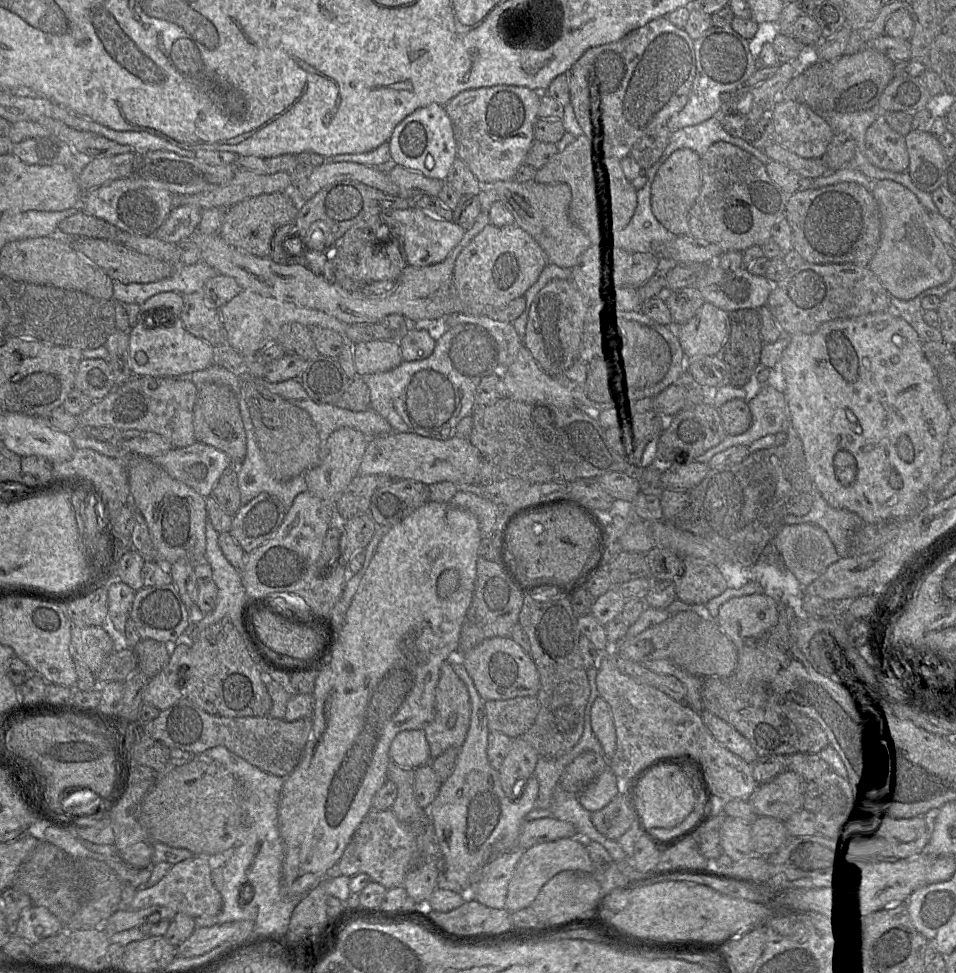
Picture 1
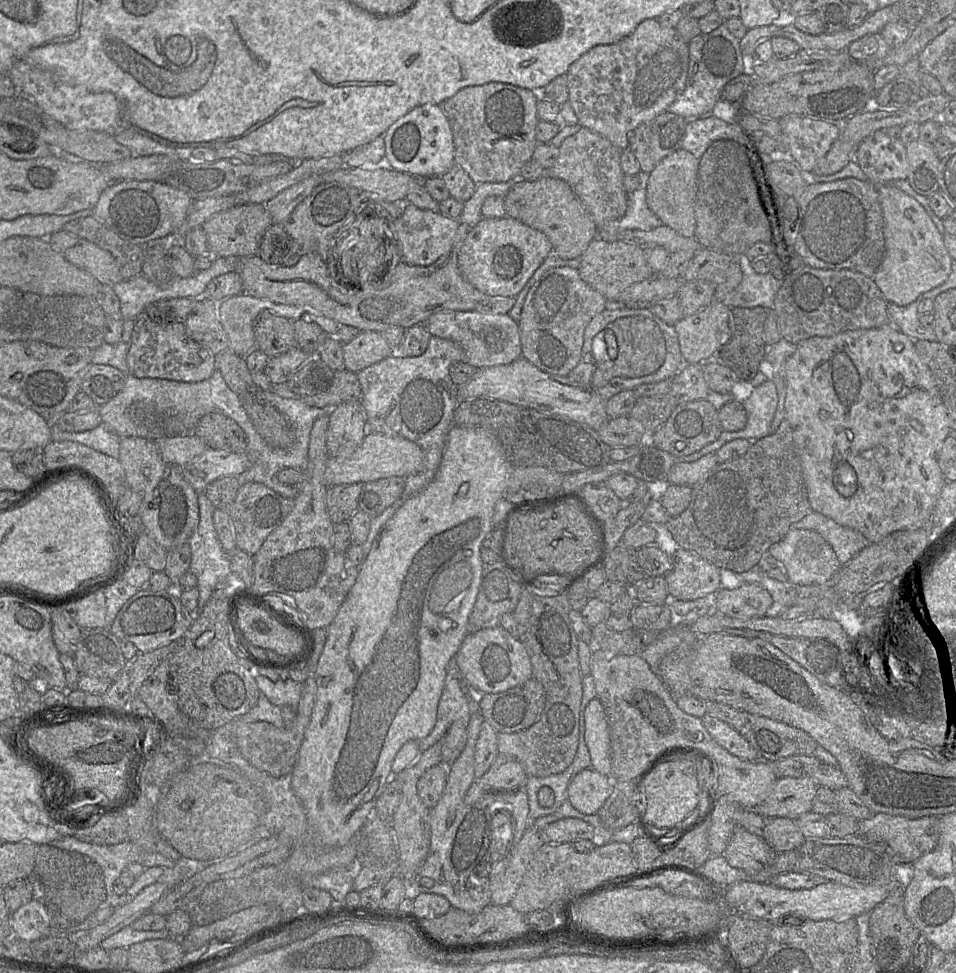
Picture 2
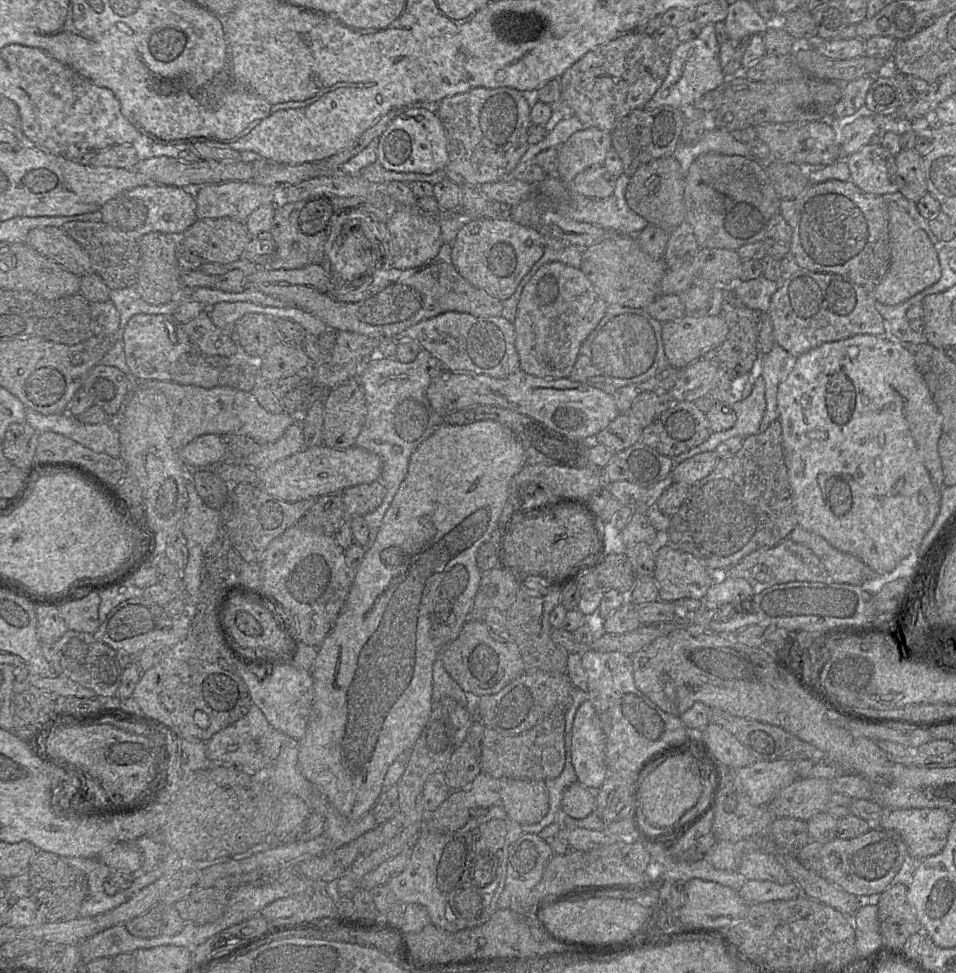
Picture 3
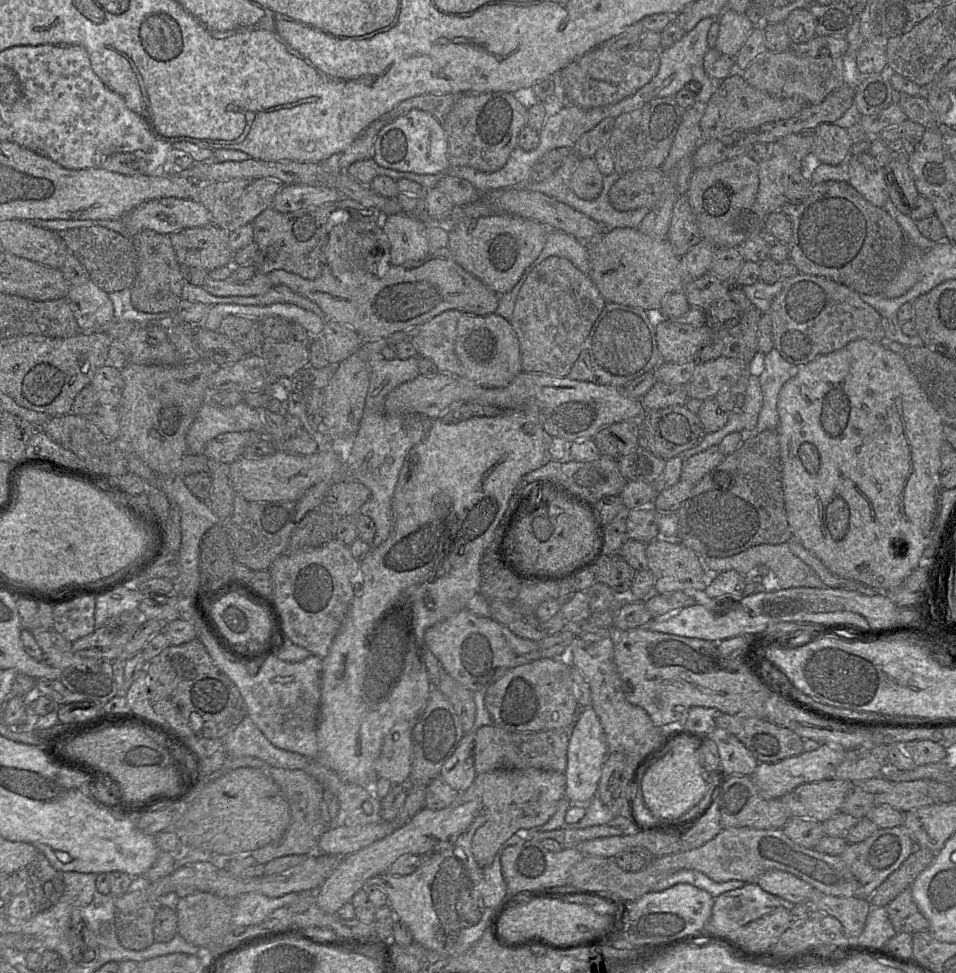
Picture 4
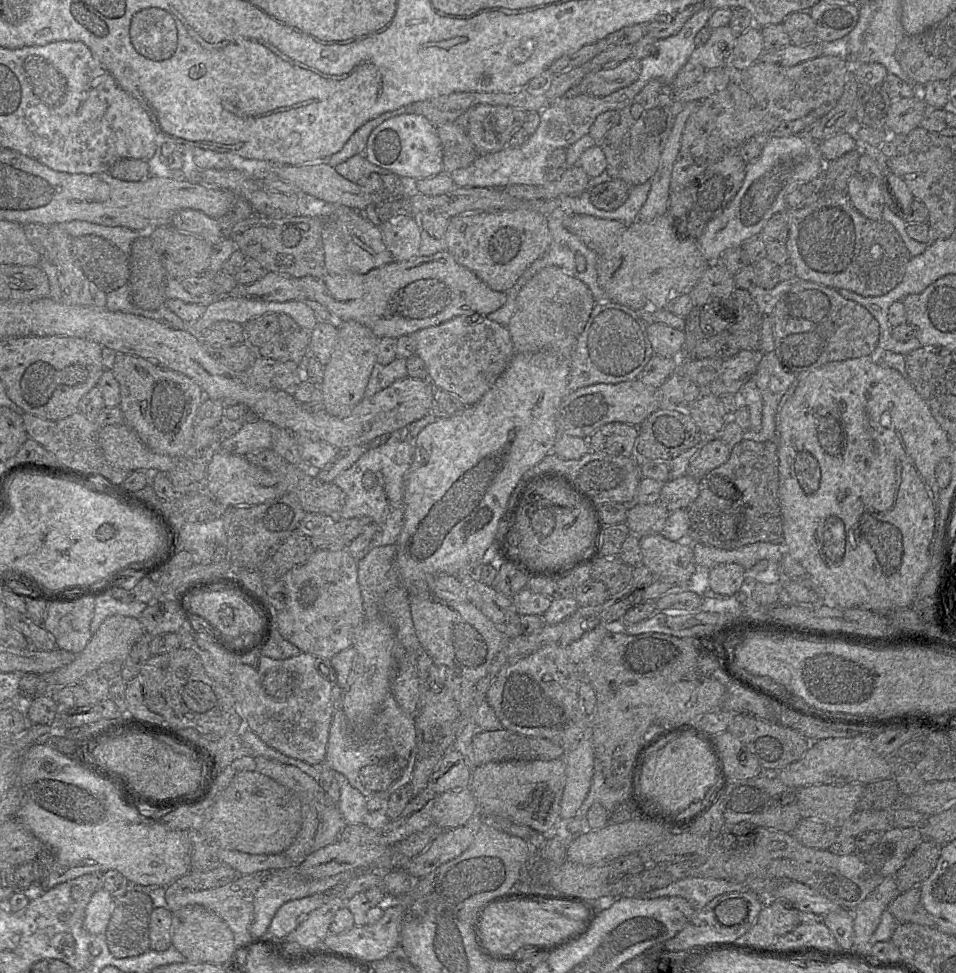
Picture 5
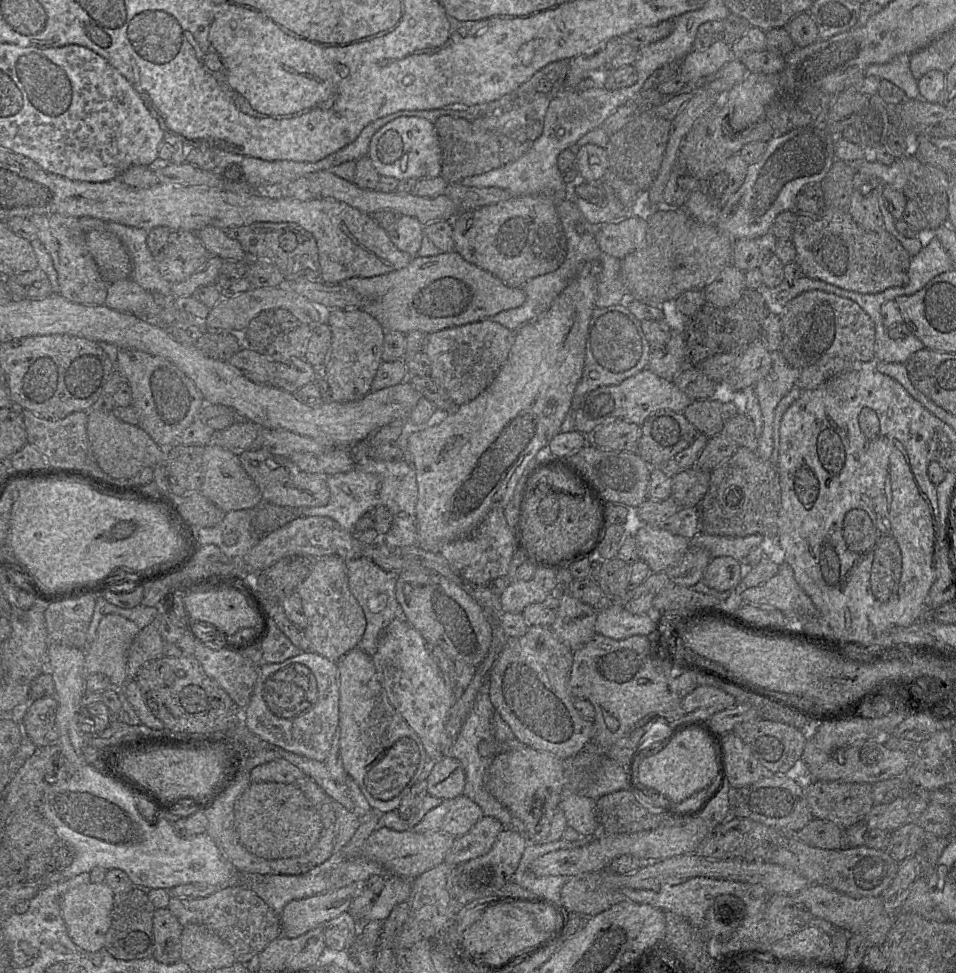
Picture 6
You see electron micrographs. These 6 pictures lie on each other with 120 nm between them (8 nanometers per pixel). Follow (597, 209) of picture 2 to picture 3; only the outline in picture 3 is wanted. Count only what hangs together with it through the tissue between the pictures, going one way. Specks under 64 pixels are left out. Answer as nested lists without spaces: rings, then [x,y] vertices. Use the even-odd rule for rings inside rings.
[[[584,127],[558,147],[559,164],[556,175],[565,184],[570,184],[585,169],[603,165],[610,149],[611,132],[596,127]]]

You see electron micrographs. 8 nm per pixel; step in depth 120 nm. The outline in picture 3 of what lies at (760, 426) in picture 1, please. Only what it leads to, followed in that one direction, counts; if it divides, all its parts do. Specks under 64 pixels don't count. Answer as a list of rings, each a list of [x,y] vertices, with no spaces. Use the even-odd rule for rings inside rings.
[[[760,375],[751,394],[733,405],[737,419],[733,427],[721,432],[713,432],[711,436],[699,446],[682,453],[673,459],[674,465],[680,464],[688,458],[702,452],[714,451],[723,441],[732,437],[748,437],[760,433],[759,428],[766,410],[765,381]]]

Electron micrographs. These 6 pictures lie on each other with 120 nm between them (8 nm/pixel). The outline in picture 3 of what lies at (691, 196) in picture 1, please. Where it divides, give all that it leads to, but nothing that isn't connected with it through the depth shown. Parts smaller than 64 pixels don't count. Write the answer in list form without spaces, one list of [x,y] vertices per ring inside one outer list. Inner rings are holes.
[[[671,155],[641,165],[631,176],[625,192],[628,206],[638,215],[667,232],[686,220],[684,205],[685,174],[679,162]]]

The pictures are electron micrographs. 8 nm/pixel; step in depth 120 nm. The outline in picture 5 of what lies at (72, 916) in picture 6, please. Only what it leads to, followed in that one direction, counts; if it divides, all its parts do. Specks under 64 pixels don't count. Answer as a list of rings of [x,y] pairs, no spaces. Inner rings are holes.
[[[105,888],[93,893],[83,920],[84,929],[93,935],[106,932],[113,912],[114,897]]]

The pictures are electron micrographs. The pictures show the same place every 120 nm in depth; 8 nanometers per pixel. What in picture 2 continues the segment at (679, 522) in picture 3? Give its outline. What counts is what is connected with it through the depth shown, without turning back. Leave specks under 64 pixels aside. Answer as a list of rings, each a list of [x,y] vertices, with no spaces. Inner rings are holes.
[[[782,421],[773,434],[751,442],[744,455],[719,462],[695,485],[690,486],[688,507],[680,515],[671,517],[666,525],[679,547],[696,553],[718,568],[735,573],[747,572],[754,568],[768,548],[781,541],[790,526],[811,511],[789,422]]]

